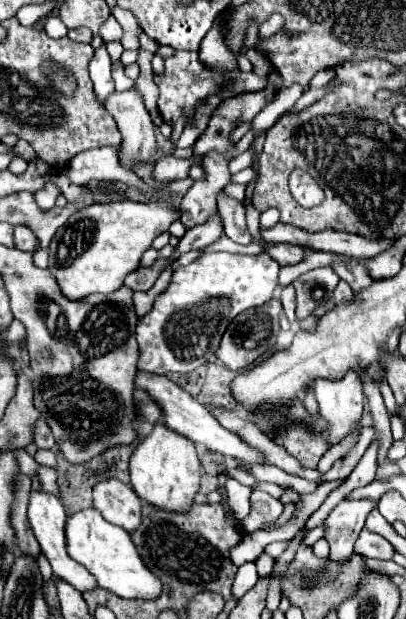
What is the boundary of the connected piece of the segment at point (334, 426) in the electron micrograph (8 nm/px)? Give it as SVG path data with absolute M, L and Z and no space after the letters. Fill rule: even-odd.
M347 371L347 375L339 381L317 379L315 397L319 403L319 415L327 423L325 441L329 447L341 443L347 435L361 429L363 387L359 385L355 371Z

